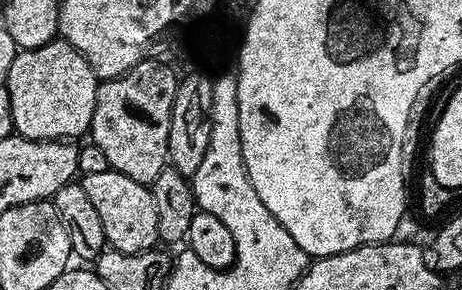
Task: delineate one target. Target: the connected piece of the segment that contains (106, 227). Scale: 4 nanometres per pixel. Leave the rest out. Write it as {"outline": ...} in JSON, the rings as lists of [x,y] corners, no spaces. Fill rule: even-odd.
{"outline":[[[106,169],[102,172],[90,172],[79,179],[81,188],[90,196],[90,204],[94,204],[98,216],[102,220],[102,232],[106,232],[108,246],[118,252],[137,254],[143,250],[151,250],[157,245],[158,208],[154,208],[154,196],[145,183],[130,180],[130,176],[122,176],[122,172]]]}

